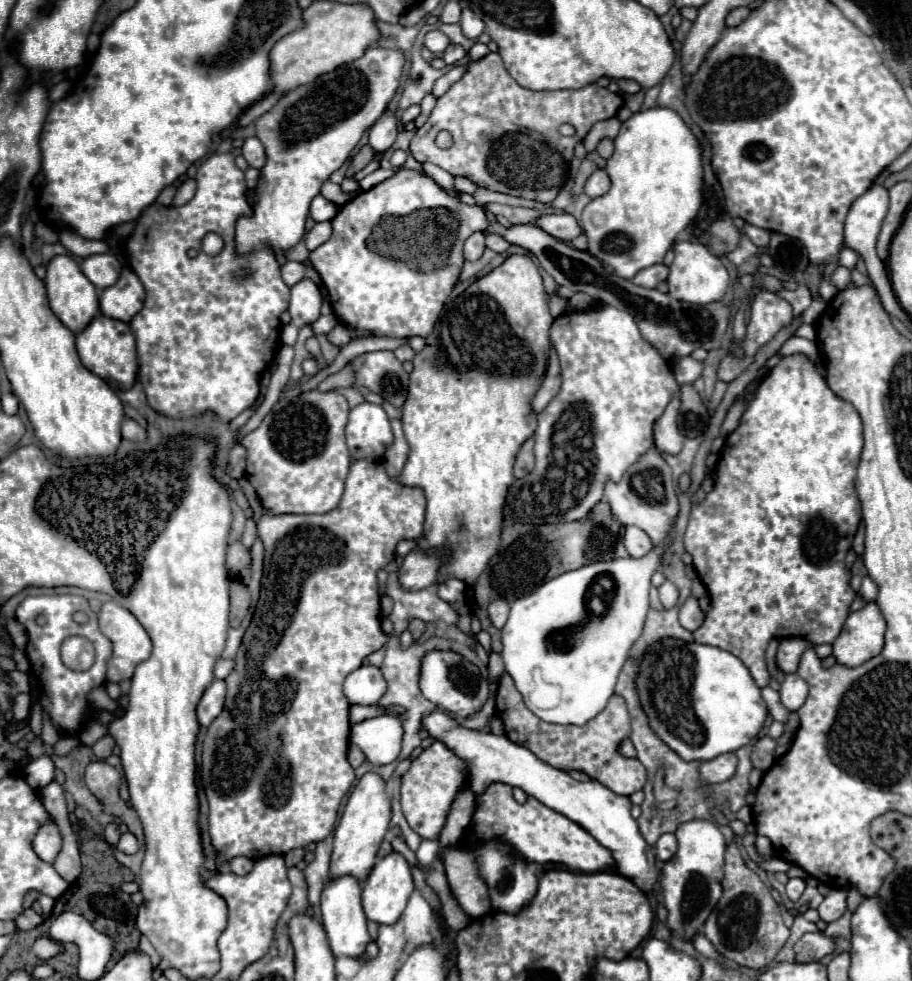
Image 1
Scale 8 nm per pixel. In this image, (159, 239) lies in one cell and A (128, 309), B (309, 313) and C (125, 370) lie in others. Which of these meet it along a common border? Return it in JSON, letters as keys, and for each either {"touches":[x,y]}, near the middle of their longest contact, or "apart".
{"A":{"touches":[143,287]},"B":{"touches":[279,334]},"C":{"touches":[136,346]}}

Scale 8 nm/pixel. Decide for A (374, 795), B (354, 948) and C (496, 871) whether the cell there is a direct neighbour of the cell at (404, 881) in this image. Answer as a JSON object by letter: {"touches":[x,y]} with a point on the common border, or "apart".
{"A":{"touches":[369,870]},"B":{"touches":[361,902]},"C":"apart"}

